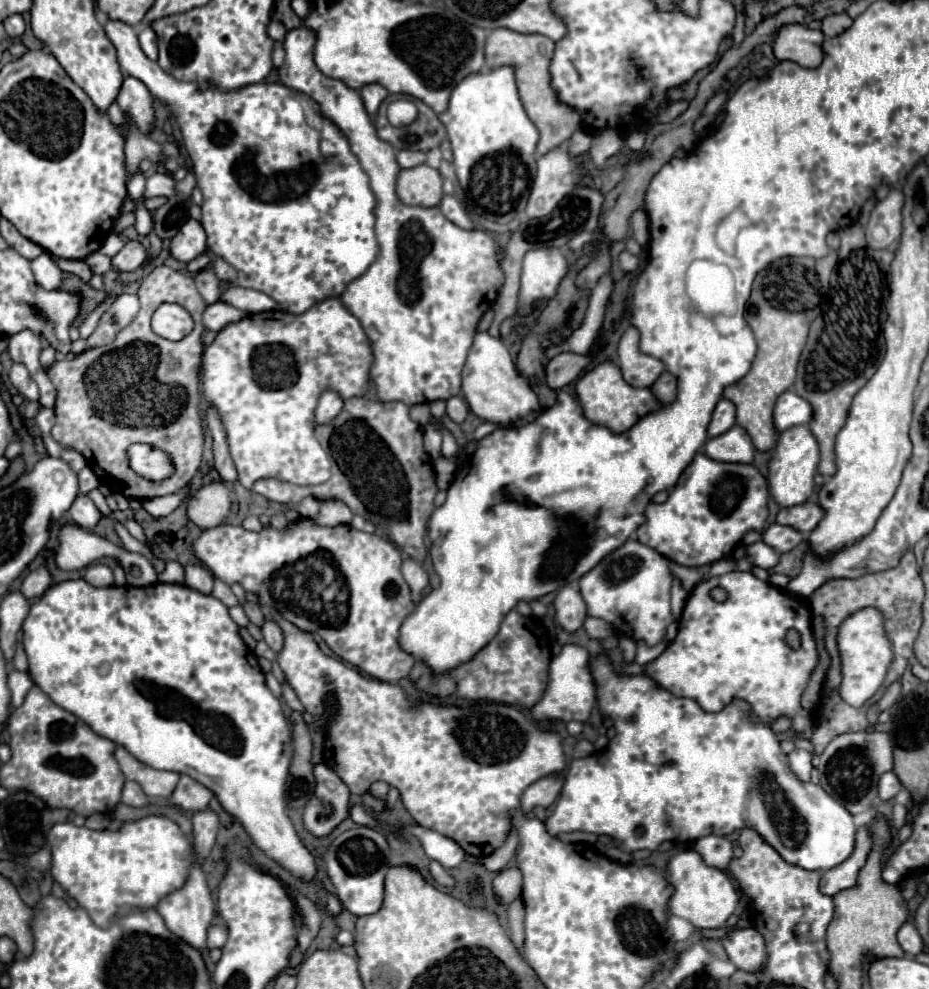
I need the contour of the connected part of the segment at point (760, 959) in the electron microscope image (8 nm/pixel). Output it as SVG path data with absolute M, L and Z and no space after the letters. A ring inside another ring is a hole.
M737 928L723 938L729 960L741 970L761 970L765 964L765 942L755 928Z

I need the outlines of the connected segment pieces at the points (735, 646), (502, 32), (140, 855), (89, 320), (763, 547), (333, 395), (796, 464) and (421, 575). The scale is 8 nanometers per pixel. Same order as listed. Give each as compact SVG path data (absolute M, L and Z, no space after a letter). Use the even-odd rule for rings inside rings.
M729 572L719 578L704 579L699 584L699 594L695 592L697 588L687 598L675 642L657 660L645 666L647 674L671 694L679 698L693 698L705 712L719 712L723 706L727 706L727 702L739 698L751 706L751 718L755 718L755 722L763 722L763 726L771 726L779 716L787 716L793 718L793 730L797 734L813 728L813 714L801 706L801 694L819 662L817 644L811 630L809 600L791 598L773 584L755 578L751 572ZM717 586L727 592L727 600L721 604L709 596L709 590ZM789 628L799 630L803 636L803 646L799 650L785 644L785 634Z
M495 28L487 36L487 44L485 44L487 68L511 66L515 70L515 80L517 80L523 108L541 134L537 144L539 154L547 154L549 150L561 146L581 126L579 112L567 104L561 104L549 86L549 64L553 58L553 48L555 48L555 42L543 34L521 34L507 28Z
M165 816L125 822L117 832L79 828L73 822L55 824L47 840L53 848L53 878L89 912L97 926L107 926L113 916L155 908L163 896L183 886L191 866L187 838Z
M111 296L111 298L107 298L95 312L91 312L87 318L85 318L85 322L81 324L81 328L79 328L79 332L81 332L81 338L85 340L85 338L89 338L91 336L91 332L97 328L97 322L99 322L99 318L101 318L101 314L111 306L111 302L115 300L115 296Z
M755 542L755 544L749 544L749 546L745 548L745 558L747 558L753 566L759 566L759 568L769 570L769 568L773 568L773 566L777 564L779 554L777 554L771 546L767 546L765 542Z
M323 392L315 410L315 424L327 424L331 420L335 420L335 416L341 412L343 408L343 400L337 392Z
M793 426L781 432L773 458L769 460L769 472L767 472L767 482L773 500L781 504L781 508L803 504L813 492L815 486L813 476L817 472L817 464L819 464L819 446L807 426Z
M405 558L403 566L401 566L401 572L403 572L403 578L409 584L411 592L419 594L427 586L427 572L423 570L423 566L417 560Z

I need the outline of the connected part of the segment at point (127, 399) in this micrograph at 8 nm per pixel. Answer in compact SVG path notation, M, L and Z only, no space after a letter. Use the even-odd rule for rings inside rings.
M155 266L153 272L143 280L139 288L139 302L141 310L137 318L117 334L113 344L101 346L101 348L91 348L81 352L75 360L57 360L49 368L49 378L57 388L57 402L55 402L55 416L57 422L51 430L51 436L55 442L61 446L69 446L77 450L87 464L91 464L91 470L99 478L103 486L107 486L111 492L121 492L125 498L133 500L151 500L159 496L173 494L181 490L185 484L191 482L195 476L199 464L201 464L201 454L203 454L203 424L201 424L201 414L199 414L199 370L201 370L201 356L203 356L203 324L201 324L201 314L205 310L205 302L201 294L195 288L195 282L189 274L181 274L169 266ZM161 302L175 302L189 310L189 314L195 320L195 328L189 336L185 336L181 342L171 342L161 336L157 336L151 330L151 316L153 312L161 306ZM91 368L91 392L93 400L87 392L85 376L89 376ZM135 442L147 442L153 446L163 448L173 456L175 464L175 474L163 482L149 482L135 474L129 468L125 448Z

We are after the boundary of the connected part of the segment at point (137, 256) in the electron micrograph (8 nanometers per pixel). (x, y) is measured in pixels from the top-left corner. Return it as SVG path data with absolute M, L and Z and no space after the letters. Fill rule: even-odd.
M127 242L125 248L113 258L115 270L135 270L147 262L147 252L139 242Z

